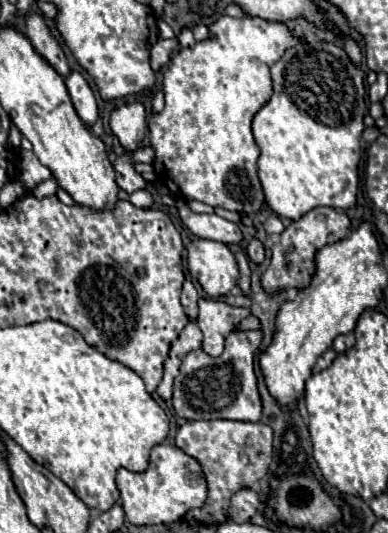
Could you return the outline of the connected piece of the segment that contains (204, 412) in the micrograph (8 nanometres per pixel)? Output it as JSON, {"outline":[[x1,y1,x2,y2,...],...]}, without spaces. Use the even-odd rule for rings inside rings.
{"outline":[[234,331,226,337,226,349,220,357,208,357,202,349,188,353,180,375,174,381,172,405,184,419,236,419,260,421,262,399,254,373,254,355,262,343,262,331]]}

